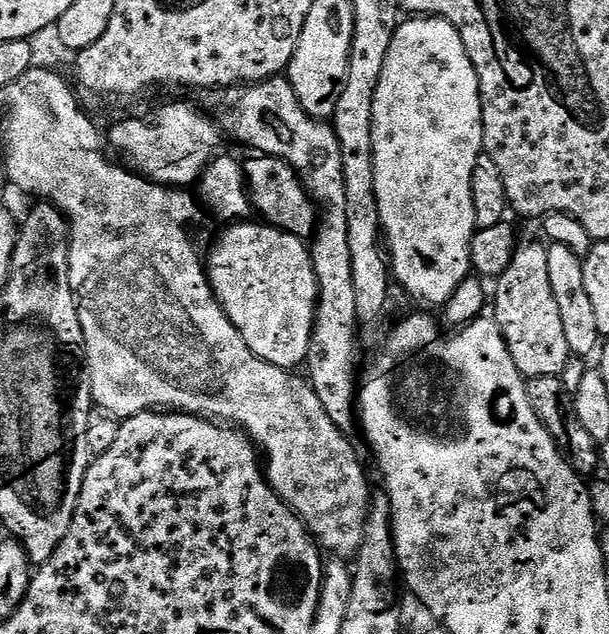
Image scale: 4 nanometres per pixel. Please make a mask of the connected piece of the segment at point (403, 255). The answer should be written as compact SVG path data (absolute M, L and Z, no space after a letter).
M408 17L401 22L394 33L394 41L390 41L390 53L386 53L386 65L382 65L382 77L378 77L378 89L374 93L374 117L372 118L372 140L374 141L374 177L376 178L376 196L378 197L378 209L380 210L380 225L383 234L386 236L386 247L390 252L390 271L396 279L417 299L420 303L429 303L436 309L443 308L444 304L452 300L452 295L458 287L462 285L462 281L469 278L472 271L472 237L477 230L476 218L474 217L474 197L472 196L472 170L478 161L478 157L484 149L484 122L482 121L482 101L480 100L480 82L476 76L474 65L470 61L470 57L466 53L466 45L462 45L462 37L458 33L458 29L454 29L454 25L450 25L450 21L439 17Z

